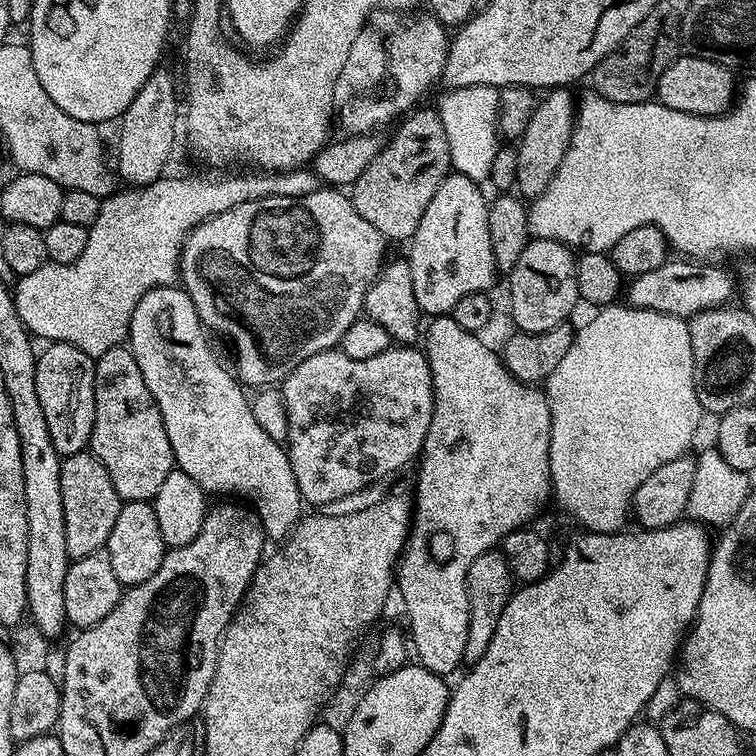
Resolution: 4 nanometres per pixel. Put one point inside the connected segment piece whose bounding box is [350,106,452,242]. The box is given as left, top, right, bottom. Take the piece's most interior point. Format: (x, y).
(393, 193)

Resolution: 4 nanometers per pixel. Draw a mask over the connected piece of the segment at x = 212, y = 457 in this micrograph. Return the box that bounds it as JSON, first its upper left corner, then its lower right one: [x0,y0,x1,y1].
[127,286,302,542]

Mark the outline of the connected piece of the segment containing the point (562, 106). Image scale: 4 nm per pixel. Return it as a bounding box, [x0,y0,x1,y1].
[515,87,577,198]

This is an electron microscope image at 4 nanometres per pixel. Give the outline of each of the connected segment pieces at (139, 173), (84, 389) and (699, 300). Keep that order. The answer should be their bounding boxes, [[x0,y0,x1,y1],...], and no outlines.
[[115,66,178,186],[36,342,96,458],[626,258,738,318]]

